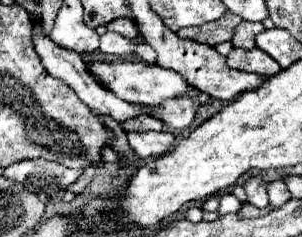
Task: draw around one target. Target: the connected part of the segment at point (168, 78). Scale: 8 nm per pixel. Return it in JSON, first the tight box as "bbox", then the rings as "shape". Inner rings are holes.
{"bbox":[89,63,197,105],"shape":[[[91,63],[89,71],[99,77],[119,99],[129,103],[141,103],[141,105],[159,105],[167,99],[177,99],[179,95],[191,95],[195,97],[197,91],[189,83],[183,81],[183,77],[177,71],[161,69],[159,65],[147,65],[147,63]]]}

